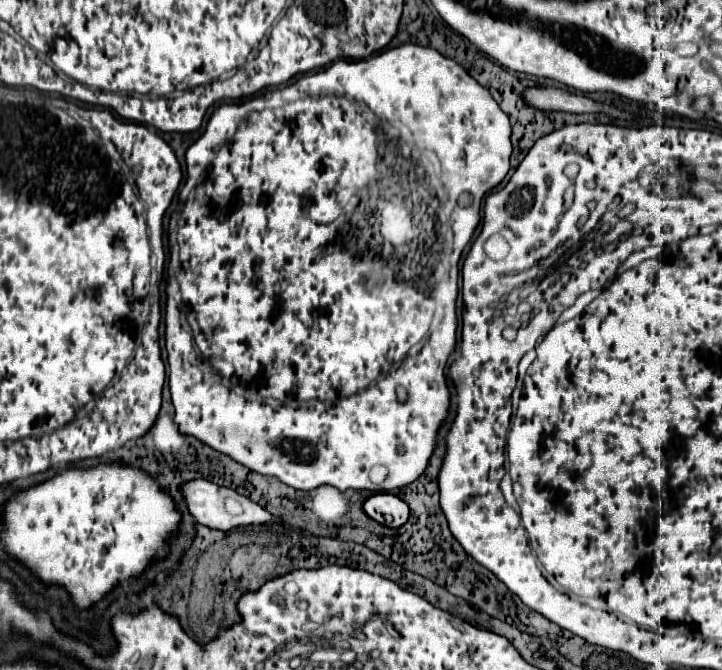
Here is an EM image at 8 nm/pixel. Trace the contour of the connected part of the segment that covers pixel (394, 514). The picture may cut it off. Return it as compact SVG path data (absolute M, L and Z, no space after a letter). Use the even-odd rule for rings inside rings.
M373 493L363 503L363 511L381 525L401 527L409 517L409 507L393 493Z

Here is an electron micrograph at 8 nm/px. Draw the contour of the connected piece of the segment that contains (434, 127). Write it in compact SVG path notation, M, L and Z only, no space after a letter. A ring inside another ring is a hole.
M411 43L399 45L399 47L395 47L395 49L387 49L387 51L379 53L379 55L375 55L373 59L361 59L361 61L345 61L345 59L341 59L341 61L335 61L335 63L333 63L331 67L327 67L325 71L305 75L305 77L301 77L297 83L293 83L293 85L289 85L289 87L269 91L269 93L265 93L265 95L261 95L261 97L255 97L255 99L243 103L243 105L221 105L221 107L211 115L211 119L209 119L209 123L207 123L207 127L205 127L205 133L187 149L187 173L191 173L191 175L186 178L185 185L179 194L190 194L193 190L193 197L187 201L185 211L183 211L183 219L181 219L181 223L179 223L181 269L179 269L179 271L177 271L177 269L169 269L169 277L167 277L167 309L165 309L165 311L167 311L167 313L165 313L165 341L167 341L167 345L165 345L165 347L167 347L167 361L169 361L169 387L171 387L171 397L173 397L173 405L175 405L175 411L177 411L175 423L177 423L177 427L179 427L179 431L185 433L185 435L197 437L199 441L207 443L211 449L229 455L231 459L235 459L237 463L249 467L251 471L257 471L257 473L261 473L261 475L277 477L281 483L285 483L285 485L289 485L289 487L295 487L295 489L303 489L303 491L311 491L311 489L315 489L315 487L319 487L319 485L333 485L333 487L337 487L339 491L345 491L345 489L391 491L391 489L399 489L399 487L409 485L411 481L415 481L415 479L425 471L425 467L427 467L427 463L429 463L429 457L431 457L433 447L435 447L435 435L437 435L440 426L443 424L443 419L447 417L447 411L449 411L449 389L447 389L447 381L445 381L446 374L444 367L446 366L447 357L449 357L449 353L454 351L456 343L456 299L458 296L459 276L458 262L464 247L471 241L471 237L473 237L473 233L475 233L475 229L477 229L479 219L481 219L481 201L483 201L483 197L485 197L493 187L497 187L497 185L503 181L503 177L507 175L507 171L509 171L509 157L511 157L511 139L509 139L509 137L511 137L509 117L499 109L499 105L495 103L495 99L491 97L491 93L489 93L485 87L481 87L481 85L479 85L479 83L477 83L461 65L457 65L453 59L443 57L439 51L435 51L435 49L431 49L431 47L411 45ZM391 123L397 123L399 129L391 129ZM397 211L409 211L409 213L411 213L411 219L409 219L409 217L403 217L403 219L397 221L397 219L395 219L395 217L397 217ZM437 213L443 214L444 234L437 234L438 231L435 229L435 227L437 227ZM385 225L389 225L389 231L383 229ZM449 229L451 231L453 229L452 234L454 235L453 252L450 256L451 266L449 270L449 279L441 284L439 283L439 267L437 263L441 261L441 242L444 238L449 237ZM401 233L413 235L413 239L411 239L411 243L409 243L409 249L411 249L409 253L401 253ZM175 271L177 271L177 279L179 279L179 283L181 283L181 291L179 291L177 279L173 277ZM180 310L187 313L186 323L189 325L190 330L185 330L182 323L180 323ZM233 375L237 375L237 377L239 377L241 381L245 381L245 383L257 385L257 391L259 391L259 395L263 395L263 399L261 399L261 401L249 401L249 399L245 399L245 397L239 397L239 395L233 393L231 389L227 389L227 387L223 385L221 377L233 377ZM267 397L273 397L273 399L279 399L279 401L293 401L293 399L295 399L295 401L299 401L299 403L301 403L301 401L305 401L305 403L303 403L301 407L291 407L291 405L287 405L287 403L281 403L281 405L273 407L271 403L265 401ZM375 465L385 465L387 471L389 471L387 477L385 477L385 481L379 483L379 485L375 485L375 483L369 479L369 471L371 471L371 467L375 467Z

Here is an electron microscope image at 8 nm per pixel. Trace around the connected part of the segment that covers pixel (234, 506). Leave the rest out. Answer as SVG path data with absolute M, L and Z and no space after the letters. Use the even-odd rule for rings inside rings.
M193 479L193 481L185 481L181 483L181 495L187 503L189 513L195 517L197 523L209 527L209 529L221 529L221 531L229 531L235 527L245 527L251 523L269 523L271 515L259 507L257 503L253 503L249 497L239 495L237 491L229 489L229 487L221 487L215 485L207 479Z

